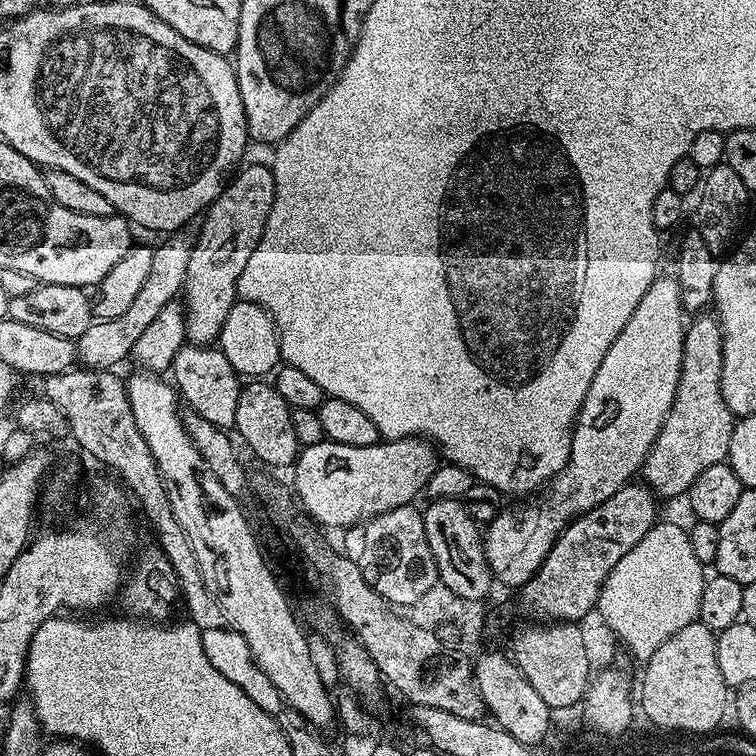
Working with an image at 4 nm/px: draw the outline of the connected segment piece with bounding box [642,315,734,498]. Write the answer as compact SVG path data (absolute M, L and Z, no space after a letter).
M715 315L700 316L696 321L687 325L684 334L684 358L680 367L680 377L676 387L676 401L672 403L670 414L662 426L651 451L644 459L642 469L643 483L647 484L657 497L680 496L683 497L692 488L692 483L706 470L715 464L727 461L732 437L734 417L732 411L726 406L720 389L722 378L722 362L724 361L724 334L721 331L720 321Z

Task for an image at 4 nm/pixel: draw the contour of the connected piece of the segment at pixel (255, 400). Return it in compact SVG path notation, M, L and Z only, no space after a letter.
M256 378L245 383L240 390L238 398L238 414L234 425L235 431L240 431L244 444L264 464L272 468L284 468L295 465L297 456L302 449L298 438L294 436L294 422L292 409L278 394L278 390L271 383Z

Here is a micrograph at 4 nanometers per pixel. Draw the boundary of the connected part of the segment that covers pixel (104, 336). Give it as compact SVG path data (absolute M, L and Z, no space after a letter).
M168 238L165 244L160 244L156 248L156 252L151 253L152 261L149 264L149 271L141 279L138 294L134 294L134 302L130 302L130 306L126 306L126 310L122 314L118 314L112 320L97 319L86 330L86 334L82 334L78 341L79 351L82 353L82 360L89 369L105 369L112 370L120 364L124 359L132 356L132 348L138 342L138 338L146 330L146 326L150 326L150 322L154 322L154 318L158 318L158 314L162 314L162 310L170 303L173 303L181 295L184 287L184 279L188 277L188 263L190 262L190 254L192 248L190 244L184 240L172 240L176 238Z

